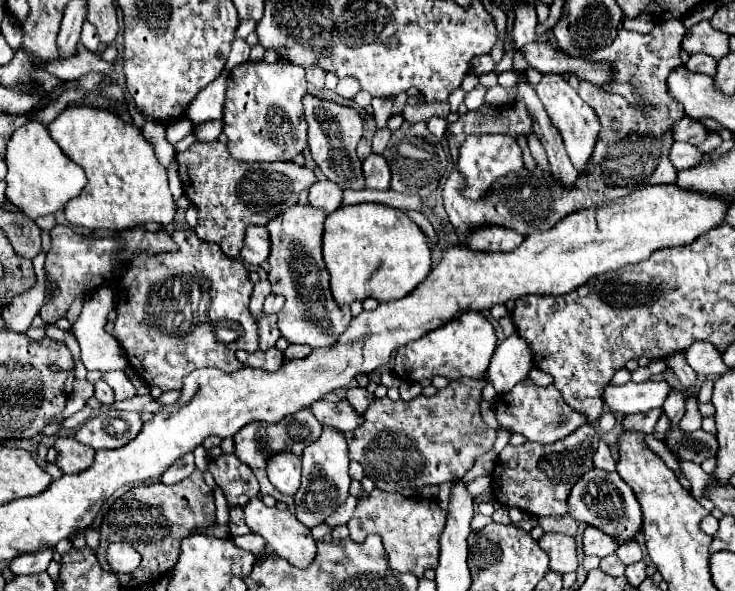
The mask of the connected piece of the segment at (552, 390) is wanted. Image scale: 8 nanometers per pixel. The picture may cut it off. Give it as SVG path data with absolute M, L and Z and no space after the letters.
M522 379L514 385L512 391L496 395L494 399L494 413L500 423L500 429L508 429L512 433L524 435L528 441L534 443L556 443L570 433L574 433L578 427L588 423L588 417L576 409L572 409L560 395L560 391L554 385L538 387L532 379Z

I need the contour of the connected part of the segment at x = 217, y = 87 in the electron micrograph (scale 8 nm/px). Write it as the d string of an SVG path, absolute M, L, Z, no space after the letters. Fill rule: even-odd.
M220 75L208 87L204 87L204 91L200 91L200 95L196 95L196 99L190 103L188 107L190 123L198 127L206 121L222 119L224 95L226 95L226 75Z

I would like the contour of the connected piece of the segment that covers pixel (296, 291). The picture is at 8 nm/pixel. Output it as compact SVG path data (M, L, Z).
M296 203L266 225L270 233L268 281L272 293L286 297L286 303L278 313L280 333L288 343L310 345L312 349L332 347L352 319L350 307L338 307L330 293L330 273L322 259L324 219L324 211Z

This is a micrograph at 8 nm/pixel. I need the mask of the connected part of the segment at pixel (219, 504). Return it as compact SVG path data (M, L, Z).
M216 485L214 491L214 503L216 503L216 519L218 519L218 525L228 525L228 513L230 513L230 507L226 503L226 497L222 493L222 489Z

